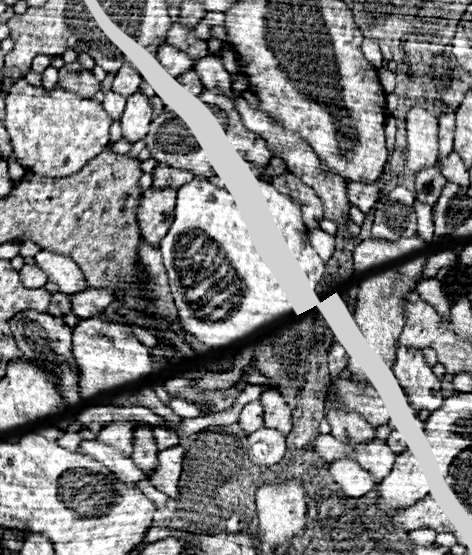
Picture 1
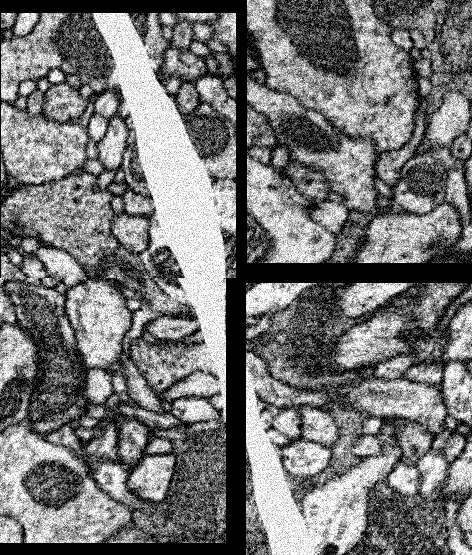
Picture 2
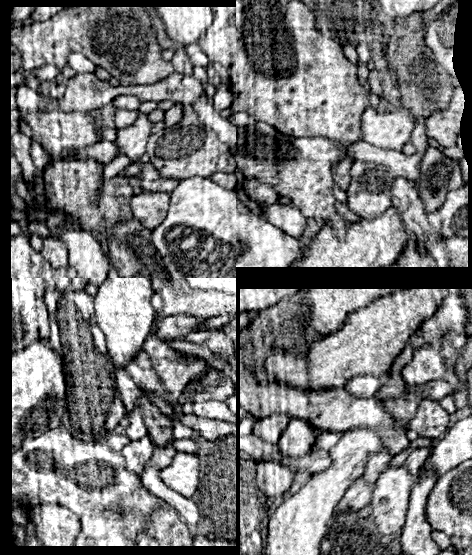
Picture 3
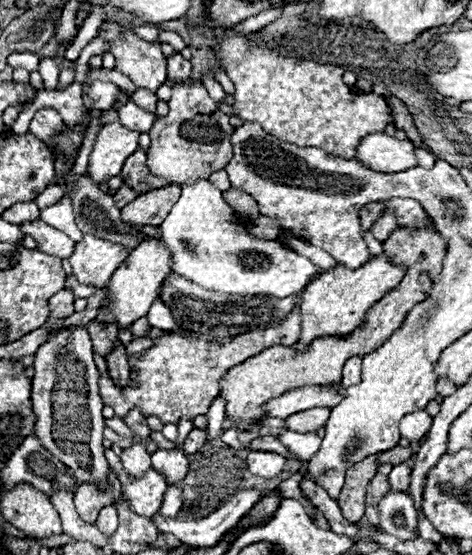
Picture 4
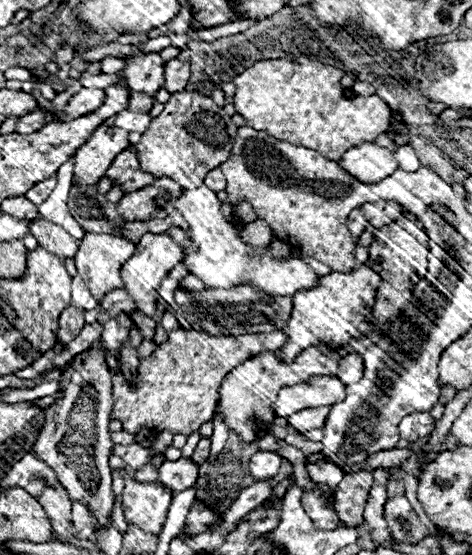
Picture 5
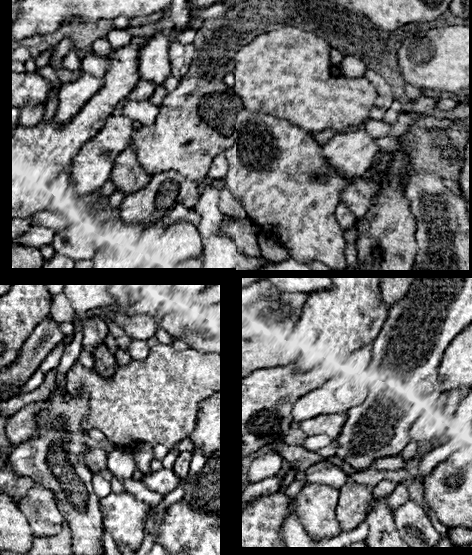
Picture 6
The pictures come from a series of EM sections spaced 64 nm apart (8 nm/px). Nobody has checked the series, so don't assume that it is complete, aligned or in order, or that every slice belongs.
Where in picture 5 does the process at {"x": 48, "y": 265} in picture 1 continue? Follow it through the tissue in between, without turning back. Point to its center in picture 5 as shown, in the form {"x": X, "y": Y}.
{"x": 99, "y": 260}

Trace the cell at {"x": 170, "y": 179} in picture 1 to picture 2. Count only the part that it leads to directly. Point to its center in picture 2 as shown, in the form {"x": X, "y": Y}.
{"x": 132, "y": 204}

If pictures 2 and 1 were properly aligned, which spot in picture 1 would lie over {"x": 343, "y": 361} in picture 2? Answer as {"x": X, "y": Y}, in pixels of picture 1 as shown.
{"x": 307, "y": 348}

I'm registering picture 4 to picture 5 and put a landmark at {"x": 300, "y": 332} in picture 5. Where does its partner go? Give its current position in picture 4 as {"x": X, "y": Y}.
{"x": 307, "y": 331}

